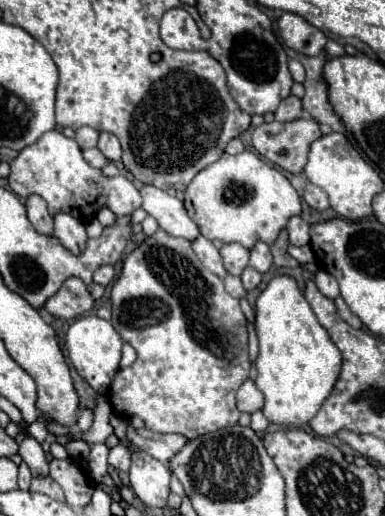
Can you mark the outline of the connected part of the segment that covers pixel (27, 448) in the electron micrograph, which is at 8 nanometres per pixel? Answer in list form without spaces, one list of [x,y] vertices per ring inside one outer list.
[[[24,437],[24,441],[20,443],[20,457],[24,459],[24,463],[30,467],[32,477],[46,477],[48,473],[48,461],[46,455],[40,447],[40,443],[34,437]]]

